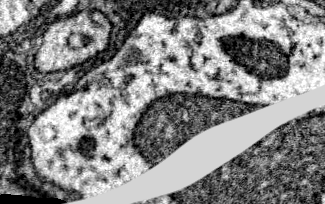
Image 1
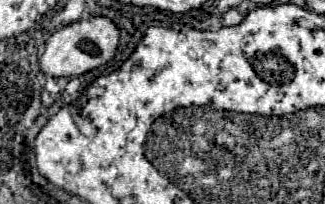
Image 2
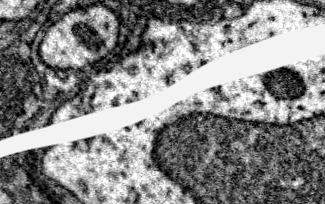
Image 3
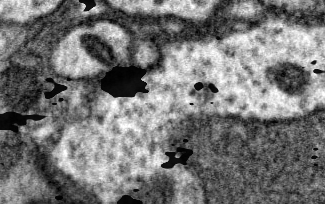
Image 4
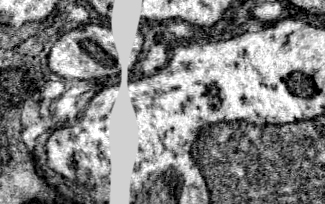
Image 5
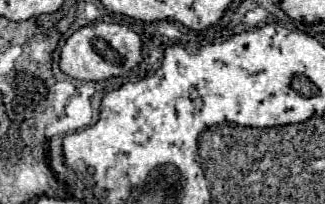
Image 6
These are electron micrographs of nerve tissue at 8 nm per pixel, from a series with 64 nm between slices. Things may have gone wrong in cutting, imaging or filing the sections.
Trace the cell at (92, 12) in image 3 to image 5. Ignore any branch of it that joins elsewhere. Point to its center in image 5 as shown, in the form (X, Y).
(88, 52)

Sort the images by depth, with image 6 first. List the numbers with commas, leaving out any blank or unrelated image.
6, 5, 4, 3, 2, 1

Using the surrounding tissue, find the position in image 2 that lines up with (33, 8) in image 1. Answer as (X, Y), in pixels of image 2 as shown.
(35, 14)

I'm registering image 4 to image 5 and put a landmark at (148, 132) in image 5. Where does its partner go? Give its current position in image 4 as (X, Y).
(133, 133)

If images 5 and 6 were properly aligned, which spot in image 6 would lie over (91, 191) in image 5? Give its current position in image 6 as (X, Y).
(96, 191)

